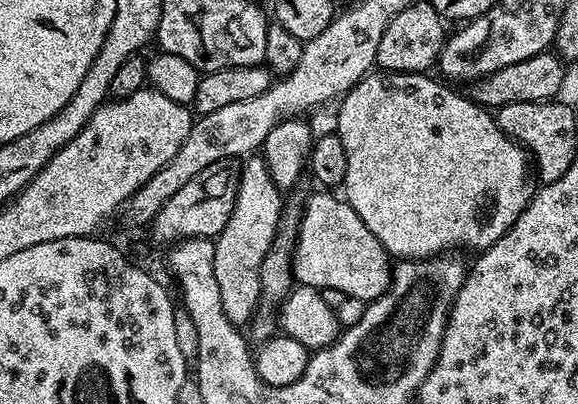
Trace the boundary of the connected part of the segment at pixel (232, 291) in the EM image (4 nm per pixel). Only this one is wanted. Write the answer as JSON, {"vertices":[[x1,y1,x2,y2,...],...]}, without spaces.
{"vertices":[[251,154,241,161,238,174,238,193,232,206,232,214,228,214,228,222,224,222,224,230,214,240,214,269,216,283,220,285,220,302,224,306,224,314,236,326,249,325,260,308,262,287,260,286,260,266,264,266,264,258,272,246,274,236,278,232,280,217,284,211,282,204,283,189,272,182,272,174,268,174,268,166,261,155]]}

